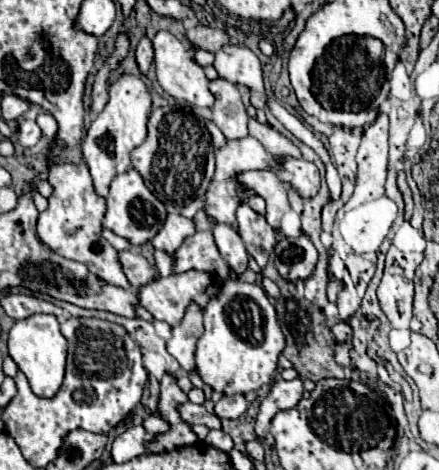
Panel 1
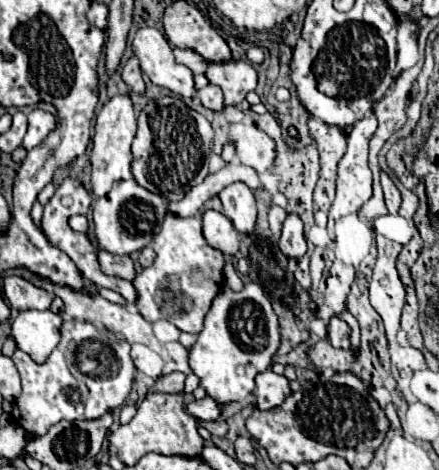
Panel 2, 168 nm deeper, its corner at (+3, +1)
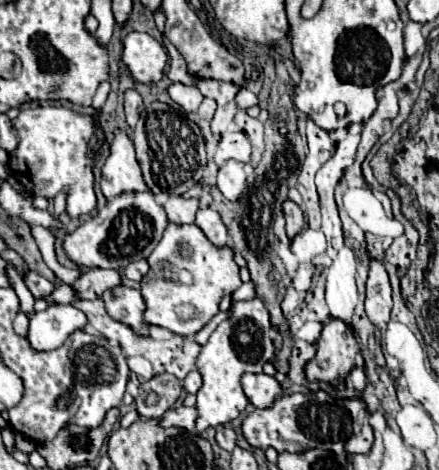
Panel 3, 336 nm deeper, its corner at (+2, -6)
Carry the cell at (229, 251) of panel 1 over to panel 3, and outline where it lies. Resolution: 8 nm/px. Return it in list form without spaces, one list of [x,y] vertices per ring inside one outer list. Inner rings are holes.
[[[200,208],[196,212],[196,224],[202,228],[202,232],[208,236],[208,240],[216,246],[224,246],[228,242],[226,226],[220,218],[220,214],[212,208]]]

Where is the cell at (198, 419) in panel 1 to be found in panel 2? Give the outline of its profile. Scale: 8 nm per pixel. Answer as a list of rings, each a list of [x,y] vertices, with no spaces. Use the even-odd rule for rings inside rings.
[[[199,421],[199,425],[205,427],[215,437],[225,437],[225,433],[227,433],[227,423],[225,421]]]

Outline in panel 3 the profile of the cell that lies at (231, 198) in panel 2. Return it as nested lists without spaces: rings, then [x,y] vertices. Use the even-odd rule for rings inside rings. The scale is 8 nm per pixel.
[[[228,160],[218,170],[216,186],[228,200],[240,200],[246,188],[246,166],[238,164],[236,160]]]

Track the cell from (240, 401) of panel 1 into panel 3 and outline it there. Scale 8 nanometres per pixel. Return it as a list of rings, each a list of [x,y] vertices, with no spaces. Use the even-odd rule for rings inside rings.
[[[178,406],[178,408],[170,408],[164,412],[164,416],[158,420],[158,426],[162,428],[184,428],[184,430],[194,430],[194,422],[196,422],[196,408],[186,408],[186,406]]]

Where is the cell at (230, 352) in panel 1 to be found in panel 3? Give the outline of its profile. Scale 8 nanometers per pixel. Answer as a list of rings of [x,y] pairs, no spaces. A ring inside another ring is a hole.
[[[254,298],[236,302],[230,308],[230,316],[218,324],[198,356],[198,370],[202,374],[202,388],[196,392],[196,432],[200,435],[208,426],[222,426],[240,416],[248,408],[248,398],[242,390],[240,378],[246,372],[262,372],[262,366],[274,356],[274,344],[270,340],[272,324],[266,306]]]

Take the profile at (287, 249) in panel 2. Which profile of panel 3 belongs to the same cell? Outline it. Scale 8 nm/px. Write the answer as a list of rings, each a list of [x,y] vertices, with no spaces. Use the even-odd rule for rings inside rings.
[[[284,200],[282,212],[284,212],[284,218],[286,218],[286,232],[292,238],[292,236],[296,236],[304,228],[304,224],[306,224],[304,222],[304,214],[298,208],[298,204],[292,202],[292,200]]]

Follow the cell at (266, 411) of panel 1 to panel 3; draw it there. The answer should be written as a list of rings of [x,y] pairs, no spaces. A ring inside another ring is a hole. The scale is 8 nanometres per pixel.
[[[246,374],[246,376],[242,376],[242,388],[244,388],[248,400],[256,408],[272,406],[272,402],[282,394],[282,388],[276,382],[276,378],[266,376],[266,374]]]

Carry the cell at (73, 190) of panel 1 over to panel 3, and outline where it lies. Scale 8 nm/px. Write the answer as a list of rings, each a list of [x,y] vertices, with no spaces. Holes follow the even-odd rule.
[[[116,286],[102,294],[102,300],[106,304],[106,310],[110,318],[126,324],[134,334],[148,336],[148,324],[144,322],[144,310],[146,304],[142,300],[142,294],[128,286]]]

